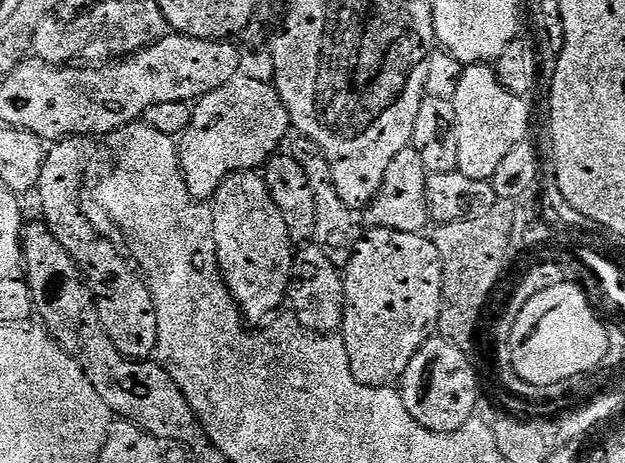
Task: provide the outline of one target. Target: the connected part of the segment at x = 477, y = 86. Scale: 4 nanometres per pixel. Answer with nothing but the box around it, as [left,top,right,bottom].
[452,63,530,181]

